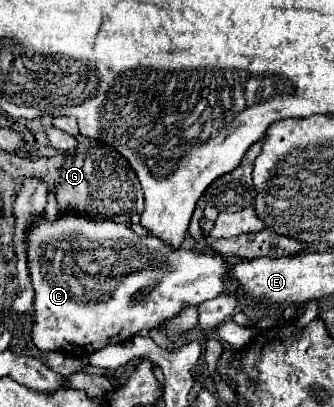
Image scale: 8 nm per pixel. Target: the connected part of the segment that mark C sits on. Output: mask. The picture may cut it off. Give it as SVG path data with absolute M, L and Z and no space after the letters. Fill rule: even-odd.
M73 212L63 214L55 222L41 220L33 226L27 236L27 258L29 272L35 288L35 314L33 314L33 342L41 350L73 352L79 356L89 356L107 344L119 344L141 330L153 330L163 320L177 316L185 304L201 304L209 298L221 294L227 286L221 282L223 272L231 270L221 254L195 254L191 250L179 248L169 250L163 242L153 236L137 236L127 224L117 224L109 220L89 220ZM155 286L155 290L139 304L129 302L131 296L145 288Z

